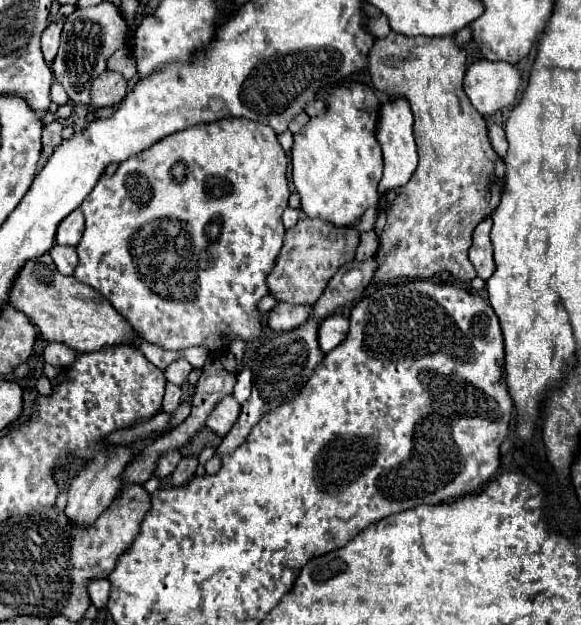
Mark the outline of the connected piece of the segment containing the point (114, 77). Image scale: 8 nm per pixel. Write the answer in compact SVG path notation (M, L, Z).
M105 70L95 82L91 84L91 102L95 108L105 108L117 104L127 94L129 82L111 70Z

